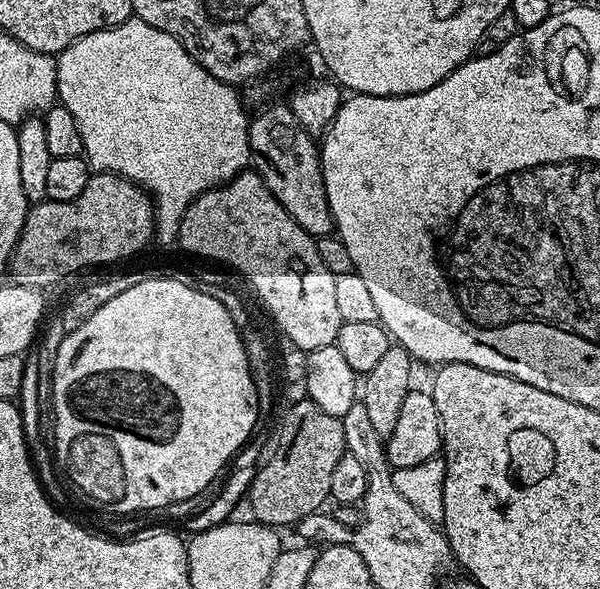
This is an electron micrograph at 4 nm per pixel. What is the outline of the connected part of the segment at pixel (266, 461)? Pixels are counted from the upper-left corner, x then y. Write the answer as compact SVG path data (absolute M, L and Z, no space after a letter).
M308 399L286 410L279 429L263 445L261 463L245 497L246 503L251 503L255 515L252 517L276 530L283 530L286 524L295 526L306 515L320 511L323 503L328 503L333 469L347 451L340 417L325 414L321 406Z

